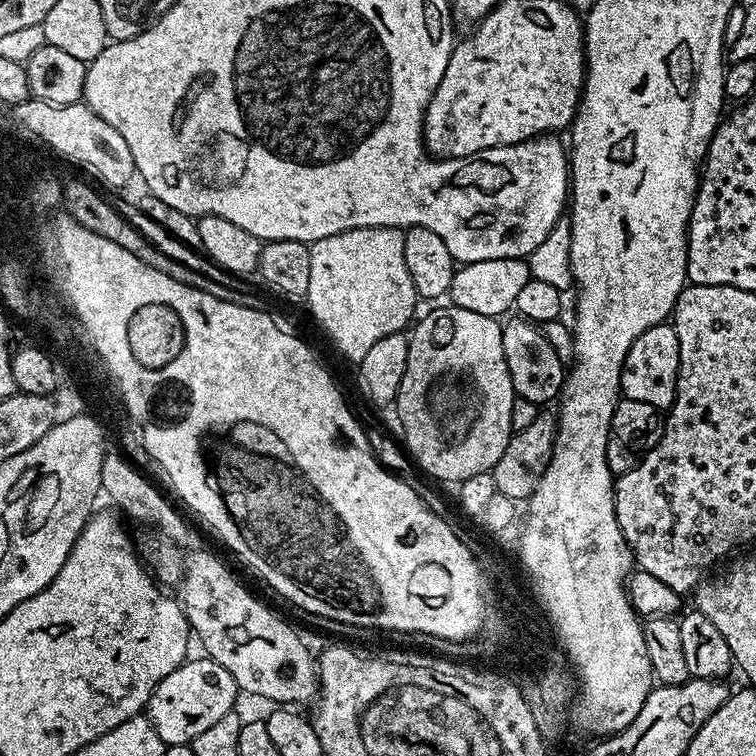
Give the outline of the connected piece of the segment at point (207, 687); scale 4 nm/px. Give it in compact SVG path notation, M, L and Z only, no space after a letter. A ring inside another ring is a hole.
M185 659L184 663L161 677L146 705L147 719L151 720L154 730L168 746L188 744L195 736L202 734L202 730L214 726L218 718L233 711L235 704L232 703L238 697L236 679L217 660L192 659Z

